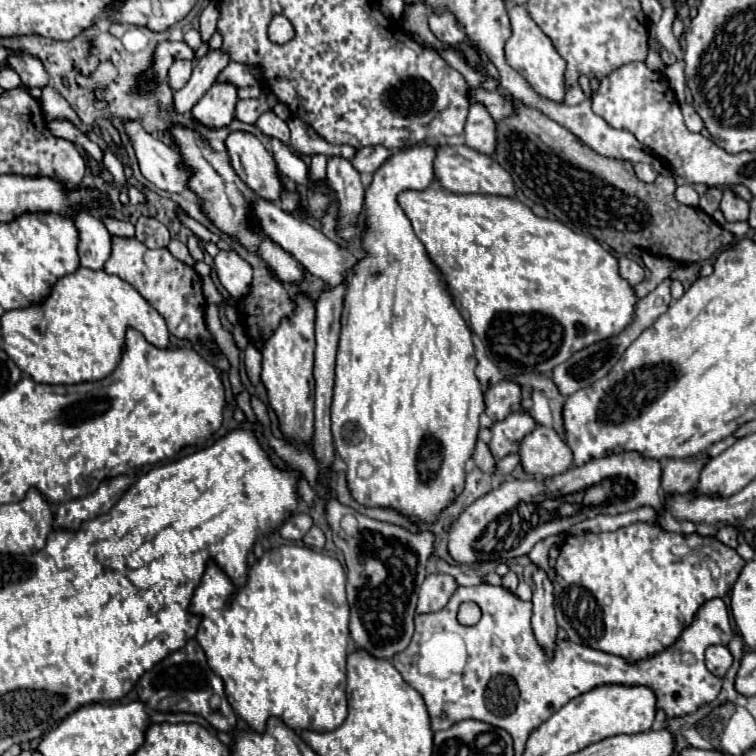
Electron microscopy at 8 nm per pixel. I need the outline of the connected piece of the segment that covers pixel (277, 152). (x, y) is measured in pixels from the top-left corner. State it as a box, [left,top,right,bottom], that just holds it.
[269,138,311,186]

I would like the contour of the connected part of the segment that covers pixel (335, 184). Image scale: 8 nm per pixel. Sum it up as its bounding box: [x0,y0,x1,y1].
[327,158,365,242]

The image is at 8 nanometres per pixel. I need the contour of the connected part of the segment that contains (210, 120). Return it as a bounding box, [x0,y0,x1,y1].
[191,84,237,128]

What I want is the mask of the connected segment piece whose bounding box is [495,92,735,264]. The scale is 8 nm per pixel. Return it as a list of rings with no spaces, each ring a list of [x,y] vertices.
[[[505,92],[511,100],[513,116],[505,116],[497,122],[497,148],[495,160],[515,178],[515,186],[535,204],[543,204],[551,214],[557,216],[565,226],[573,228],[575,232],[589,234],[599,242],[605,242],[617,256],[625,256],[631,252],[633,246],[649,250],[651,254],[661,254],[673,258],[681,264],[695,264],[713,260],[719,252],[729,248],[735,236],[723,230],[711,216],[701,212],[699,208],[679,204],[675,200],[675,178],[673,176],[657,176],[653,184],[641,182],[635,176],[631,162],[619,162],[619,158],[603,158],[595,154],[595,150],[587,150],[575,134],[563,130],[555,120],[547,118],[539,108],[531,108],[511,94]]]

